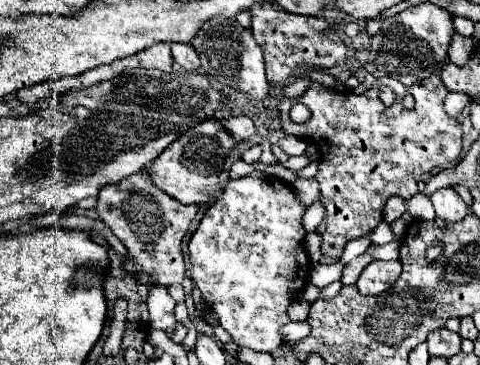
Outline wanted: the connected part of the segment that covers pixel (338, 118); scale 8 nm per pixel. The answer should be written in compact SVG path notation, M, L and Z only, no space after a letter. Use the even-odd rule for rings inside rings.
M431 75L413 87L409 87L409 93L415 95L415 109L407 111L401 105L403 99L403 85L395 79L383 79L373 85L363 95L349 93L349 91L333 91L323 87L321 83L311 83L307 91L297 97L299 103L307 105L311 109L311 119L307 123L295 123L289 117L289 109L293 105L291 99L283 99L279 105L281 111L281 125L283 131L289 135L297 135L301 139L317 143L321 151L321 161L319 161L319 171L317 171L317 181L321 189L321 201L325 203L327 215L323 223L317 227L317 231L323 237L323 255L327 257L339 257L345 243L369 233L369 229L375 229L375 225L383 219L383 205L387 197L391 195L401 195L403 199L409 199L417 193L417 181L421 181L423 173L429 173L433 167L443 167L455 161L461 153L461 125L449 117L443 111L443 99L449 93L447 87L443 85L439 75ZM379 87L391 87L395 91L395 103L385 105L379 99Z

